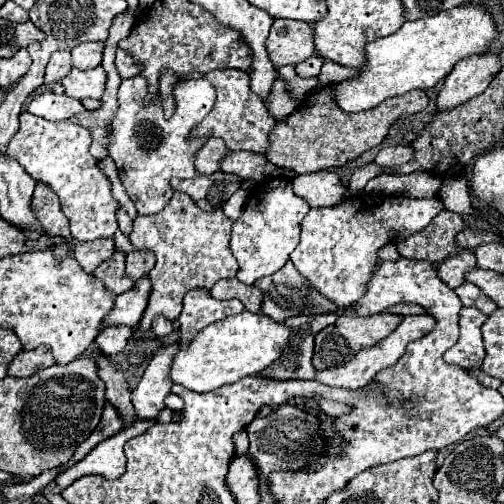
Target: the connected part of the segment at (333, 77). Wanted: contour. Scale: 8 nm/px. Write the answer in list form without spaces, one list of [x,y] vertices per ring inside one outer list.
[[[325,61],[323,67],[321,67],[321,73],[317,75],[317,79],[323,83],[323,85],[331,85],[331,83],[339,83],[343,79],[351,79],[357,71],[351,69],[351,67],[343,67],[339,63],[333,63],[333,61]]]

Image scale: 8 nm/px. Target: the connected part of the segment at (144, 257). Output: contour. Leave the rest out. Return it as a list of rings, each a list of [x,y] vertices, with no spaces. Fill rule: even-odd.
[[[131,251],[131,253],[127,253],[125,267],[127,267],[127,275],[133,281],[137,281],[145,273],[149,273],[153,269],[153,265],[155,265],[155,255],[151,251]]]

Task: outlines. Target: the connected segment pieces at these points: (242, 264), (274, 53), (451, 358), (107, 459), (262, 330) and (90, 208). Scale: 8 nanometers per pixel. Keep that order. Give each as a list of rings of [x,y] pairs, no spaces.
[[[269,179],[251,187],[247,205],[241,217],[233,225],[231,233],[231,253],[239,263],[237,279],[241,283],[255,283],[265,275],[273,275],[289,261],[289,253],[299,245],[299,223],[307,215],[309,205],[297,197],[287,179]]]
[[[275,19],[265,45],[269,61],[273,61],[275,67],[297,65],[305,61],[315,53],[311,35],[313,29],[309,23],[293,19]]]
[[[475,307],[461,309],[461,333],[459,341],[445,353],[445,361],[451,365],[459,365],[463,369],[479,369],[485,357],[485,347],[481,339],[481,325],[485,323],[487,315]]]
[[[137,419],[133,425],[122,429],[117,435],[105,439],[93,449],[95,455],[87,455],[81,461],[77,461],[65,471],[59,471],[53,479],[61,489],[69,487],[71,481],[83,477],[83,475],[101,475],[106,479],[119,478],[126,470],[126,458],[124,454],[125,443],[133,437],[145,433],[151,427],[151,421]]]
[[[243,311],[239,315],[227,317],[201,329],[191,339],[187,349],[179,349],[175,353],[169,377],[173,383],[183,385],[191,391],[207,393],[223,385],[235,383],[243,377],[257,375],[265,367],[269,367],[275,359],[279,359],[279,355],[289,343],[289,337],[291,329],[283,323],[277,323],[263,313]]]
[[[29,111],[21,113],[21,127],[11,139],[7,155],[13,157],[35,181],[41,181],[53,189],[61,201],[61,209],[71,221],[71,235],[77,241],[93,241],[99,237],[113,237],[117,231],[115,211],[119,203],[111,195],[111,185],[103,171],[97,167],[97,159],[89,153],[91,133],[81,125],[71,121],[45,121],[31,115]]]

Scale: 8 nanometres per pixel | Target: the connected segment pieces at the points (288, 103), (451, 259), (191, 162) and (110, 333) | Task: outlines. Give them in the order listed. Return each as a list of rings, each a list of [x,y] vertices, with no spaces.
[[[279,79],[273,83],[271,93],[265,99],[265,105],[271,111],[271,117],[277,117],[277,121],[279,121],[279,119],[287,117],[287,113],[291,113],[291,109],[297,107],[297,101],[289,97],[289,93],[285,91],[285,83]]]
[[[461,249],[461,251],[455,251],[453,255],[449,255],[449,257],[439,265],[437,273],[439,273],[439,279],[441,279],[445,285],[449,285],[451,289],[455,289],[455,287],[459,287],[461,283],[465,283],[465,273],[467,273],[469,269],[473,269],[473,267],[475,267],[475,255],[473,255],[473,251]]]
[[[141,75],[121,81],[117,93],[119,109],[115,113],[113,133],[111,133],[111,143],[107,145],[107,153],[115,161],[119,179],[129,199],[135,203],[139,215],[153,215],[159,213],[171,199],[173,193],[169,185],[171,177],[193,179],[197,175],[195,155],[209,141],[211,135],[195,139],[191,139],[189,135],[213,109],[215,89],[207,79],[177,81],[173,87],[175,111],[169,119],[163,115],[163,105],[159,95],[155,95],[149,101],[149,105],[143,103],[145,97],[147,97],[147,81]]]
[[[111,325],[111,327],[105,327],[105,329],[97,335],[95,343],[99,345],[99,349],[101,349],[105,355],[115,357],[117,353],[121,353],[121,351],[125,349],[129,337],[131,337],[131,327]]]

